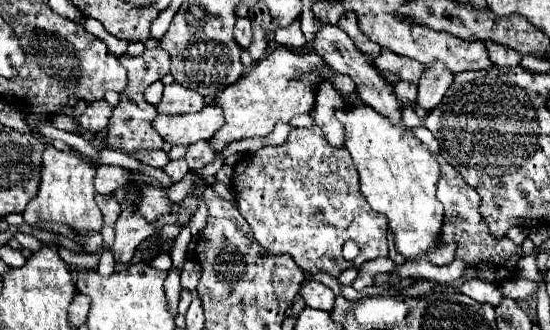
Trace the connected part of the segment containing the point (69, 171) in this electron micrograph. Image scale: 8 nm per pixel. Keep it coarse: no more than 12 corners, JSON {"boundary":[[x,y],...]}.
{"boundary":[[47,146],[25,222],[101,230],[95,164]]}

